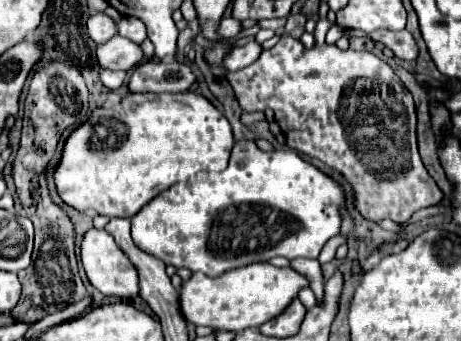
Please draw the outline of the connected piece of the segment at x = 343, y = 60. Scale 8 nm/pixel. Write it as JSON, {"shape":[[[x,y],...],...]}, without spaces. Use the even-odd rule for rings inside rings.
{"shape":[[[320,19],[317,22],[313,33],[317,45],[313,49],[305,49],[303,43],[299,39],[293,39],[291,35],[281,35],[281,41],[273,49],[263,51],[253,65],[229,73],[227,79],[235,89],[235,95],[245,111],[265,111],[265,109],[275,111],[275,121],[279,123],[287,139],[287,147],[305,153],[309,157],[315,157],[347,177],[347,181],[355,187],[357,209],[365,219],[375,223],[383,219],[391,219],[395,223],[407,223],[415,211],[439,205],[443,201],[443,191],[435,185],[417,153],[417,115],[413,97],[407,91],[407,87],[399,81],[399,77],[393,73],[393,69],[372,52],[366,49],[342,51],[336,45],[325,43],[326,32],[333,23],[328,23],[330,22],[328,19]],[[369,147],[401,147],[401,175],[379,177],[377,173],[383,173],[387,169],[387,161],[381,161],[383,165],[377,167],[379,171],[377,169],[373,171],[369,167],[371,163],[369,151],[373,149]]]}

